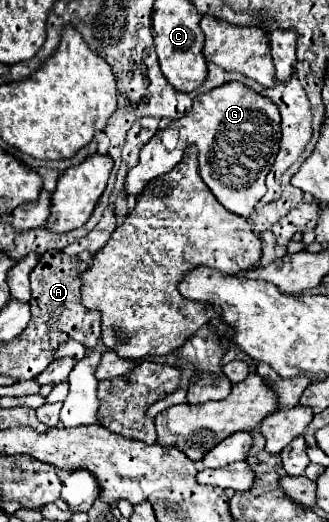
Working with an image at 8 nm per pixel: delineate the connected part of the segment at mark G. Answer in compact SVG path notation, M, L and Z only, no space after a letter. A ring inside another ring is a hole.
M240 81L224 83L208 93L202 93L194 97L192 111L176 121L172 121L166 129L160 129L148 145L140 151L140 163L128 173L126 177L126 193L128 195L140 195L144 185L164 173L168 173L184 155L184 147L194 143L198 147L198 163L200 163L200 177L210 187L214 197L220 201L222 207L226 207L230 213L236 213L240 217L250 217L254 211L254 205L262 199L266 193L264 179L268 171L272 169L272 163L276 159L278 143L280 143L280 113L278 107L272 103L272 99L248 89Z

